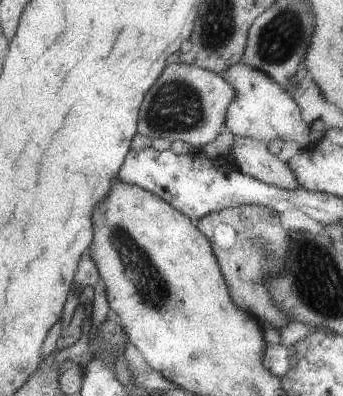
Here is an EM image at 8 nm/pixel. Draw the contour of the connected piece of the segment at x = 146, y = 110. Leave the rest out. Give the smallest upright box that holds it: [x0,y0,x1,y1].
[140,64,238,152]

